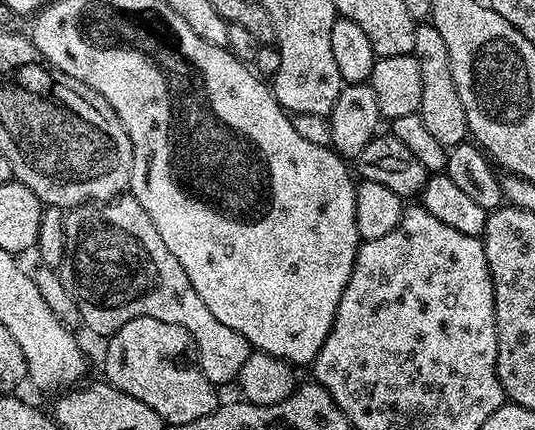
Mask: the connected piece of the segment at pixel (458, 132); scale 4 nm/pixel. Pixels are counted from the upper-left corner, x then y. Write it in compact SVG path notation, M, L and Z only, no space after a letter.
M418 25L414 28L414 50L412 54L420 65L420 109L424 125L430 135L447 149L467 142L470 130L464 105L456 93L456 81L452 77L452 61L448 57L448 45L433 25Z

